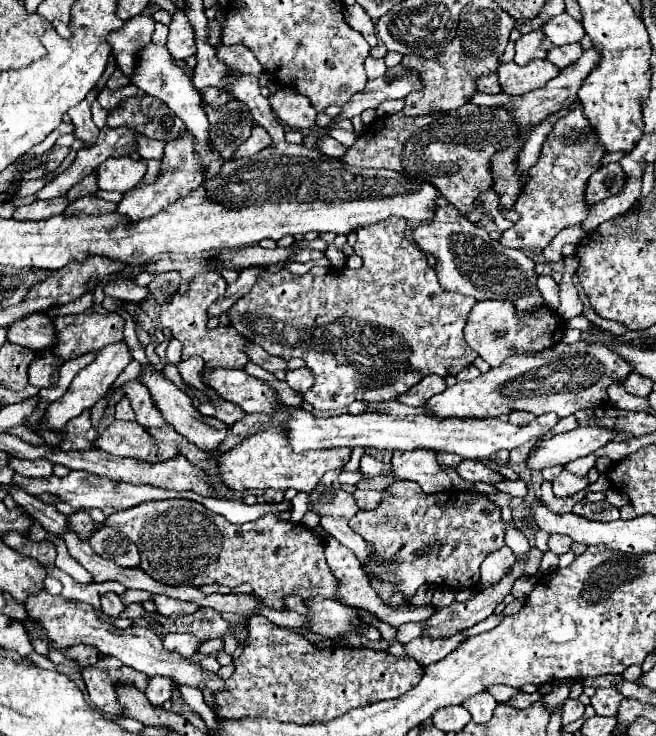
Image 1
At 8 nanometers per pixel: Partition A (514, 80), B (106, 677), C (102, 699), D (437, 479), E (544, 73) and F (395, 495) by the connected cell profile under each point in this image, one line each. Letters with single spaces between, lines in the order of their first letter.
A E
B C
D
F

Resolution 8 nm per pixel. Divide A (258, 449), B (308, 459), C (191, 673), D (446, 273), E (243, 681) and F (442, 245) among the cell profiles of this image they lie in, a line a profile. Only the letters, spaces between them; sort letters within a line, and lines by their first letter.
A B
C
D F
E

